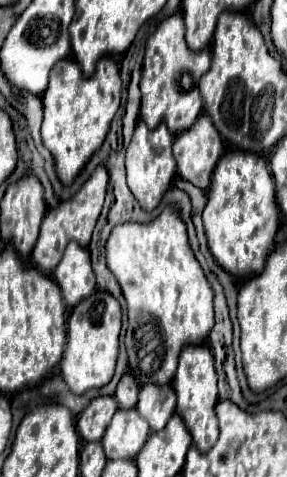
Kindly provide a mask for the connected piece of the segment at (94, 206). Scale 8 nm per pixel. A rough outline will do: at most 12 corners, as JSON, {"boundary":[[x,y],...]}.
{"boundary":[[108,172],[48,210],[32,252],[50,274],[70,240],[88,248]]}

